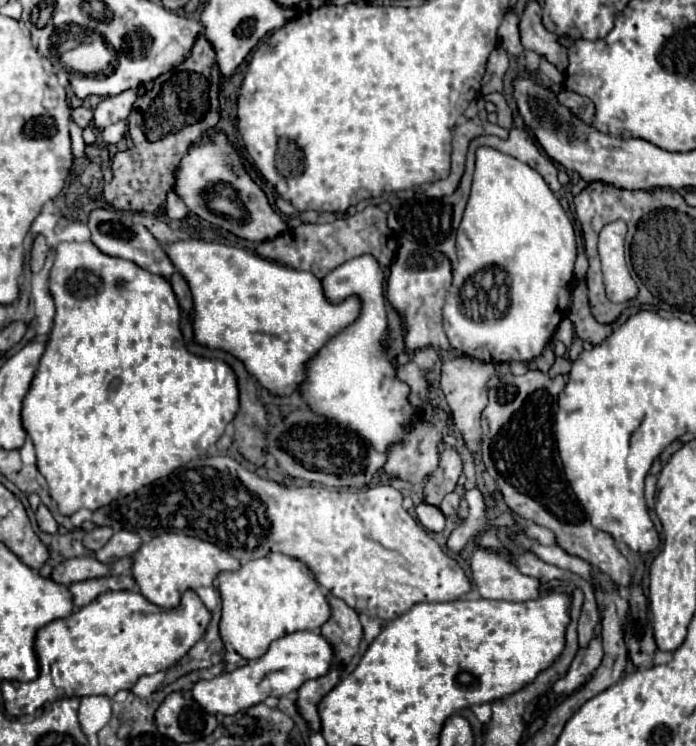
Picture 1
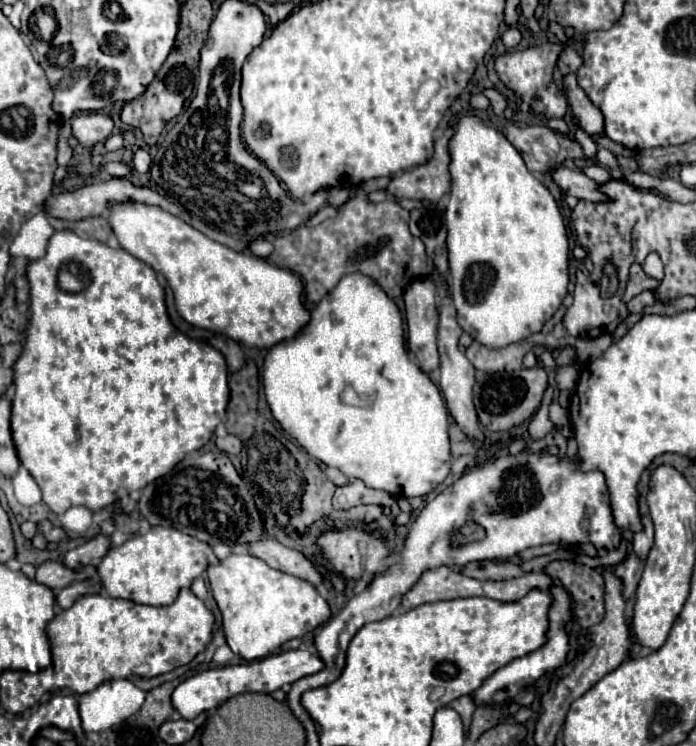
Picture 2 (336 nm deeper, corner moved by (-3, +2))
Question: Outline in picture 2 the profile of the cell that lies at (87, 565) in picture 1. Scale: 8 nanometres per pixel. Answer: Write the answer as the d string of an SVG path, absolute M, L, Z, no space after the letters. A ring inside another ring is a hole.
M45 562L37 568L35 580L43 586L49 586L51 590L61 590L75 580L75 572L61 562Z

